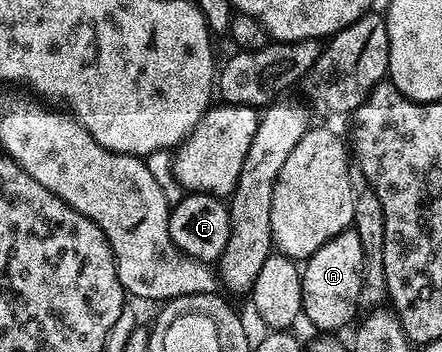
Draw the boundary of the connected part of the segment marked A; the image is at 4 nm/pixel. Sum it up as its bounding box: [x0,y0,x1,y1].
[300,226,363,334]

